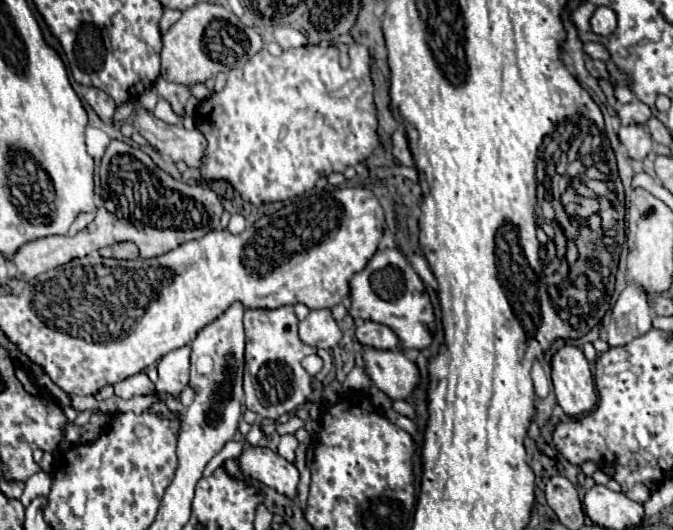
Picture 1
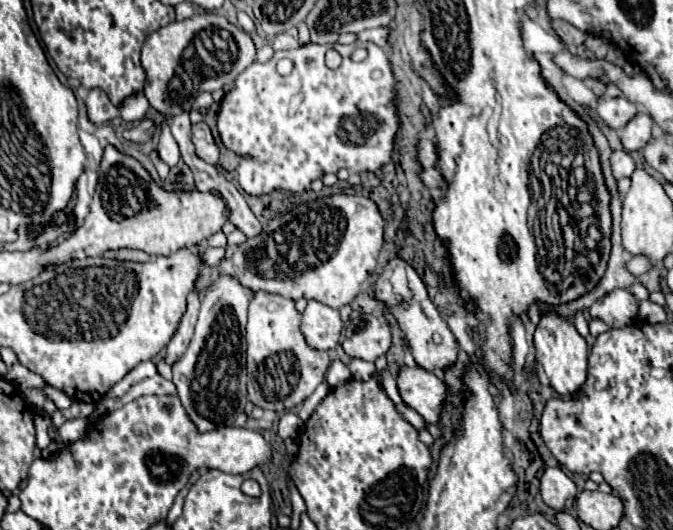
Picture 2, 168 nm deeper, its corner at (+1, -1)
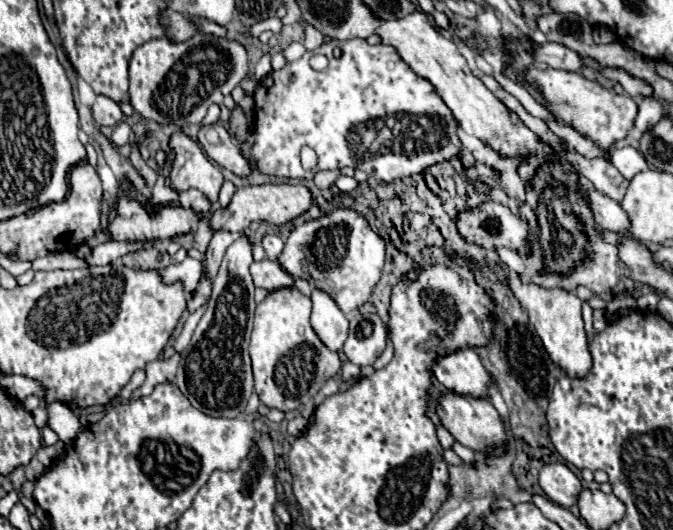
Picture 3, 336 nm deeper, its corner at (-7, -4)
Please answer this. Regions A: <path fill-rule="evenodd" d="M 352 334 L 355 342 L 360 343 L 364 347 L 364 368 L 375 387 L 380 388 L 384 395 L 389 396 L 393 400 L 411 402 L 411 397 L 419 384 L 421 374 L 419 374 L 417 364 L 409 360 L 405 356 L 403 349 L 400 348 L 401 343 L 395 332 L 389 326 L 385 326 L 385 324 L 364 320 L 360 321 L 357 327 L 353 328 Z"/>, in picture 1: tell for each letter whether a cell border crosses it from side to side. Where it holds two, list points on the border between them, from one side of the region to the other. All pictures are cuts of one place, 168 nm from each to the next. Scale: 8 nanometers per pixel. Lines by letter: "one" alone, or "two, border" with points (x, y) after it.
A: two, border (364, 347), (367, 345), (376, 349), (399, 348)

